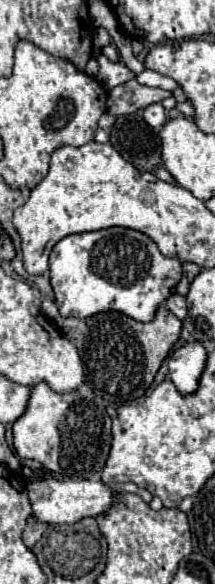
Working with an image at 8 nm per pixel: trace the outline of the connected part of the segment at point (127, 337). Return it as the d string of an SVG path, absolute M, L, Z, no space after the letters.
M48 298L42 300L42 312L60 328L62 336L66 336L78 348L84 364L86 384L108 404L126 404L146 394L154 374L176 344L182 328L182 322L164 304L156 310L154 320L150 322L122 318L122 312L100 312L84 320L64 318L58 312L56 302Z

